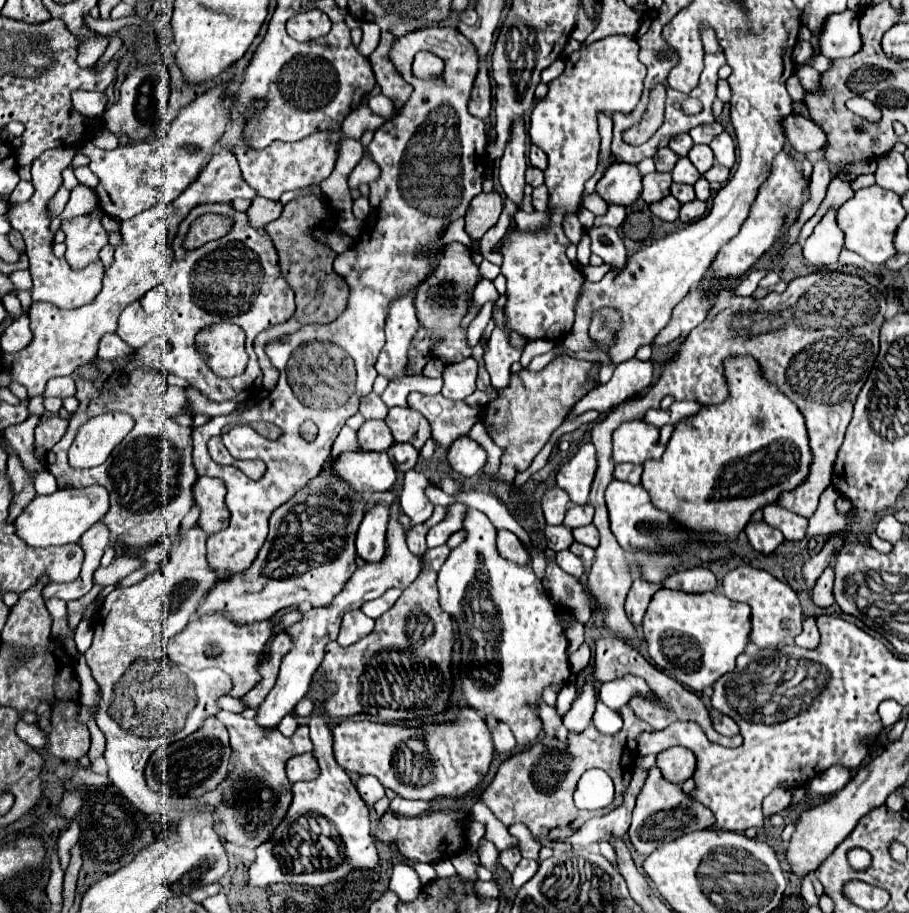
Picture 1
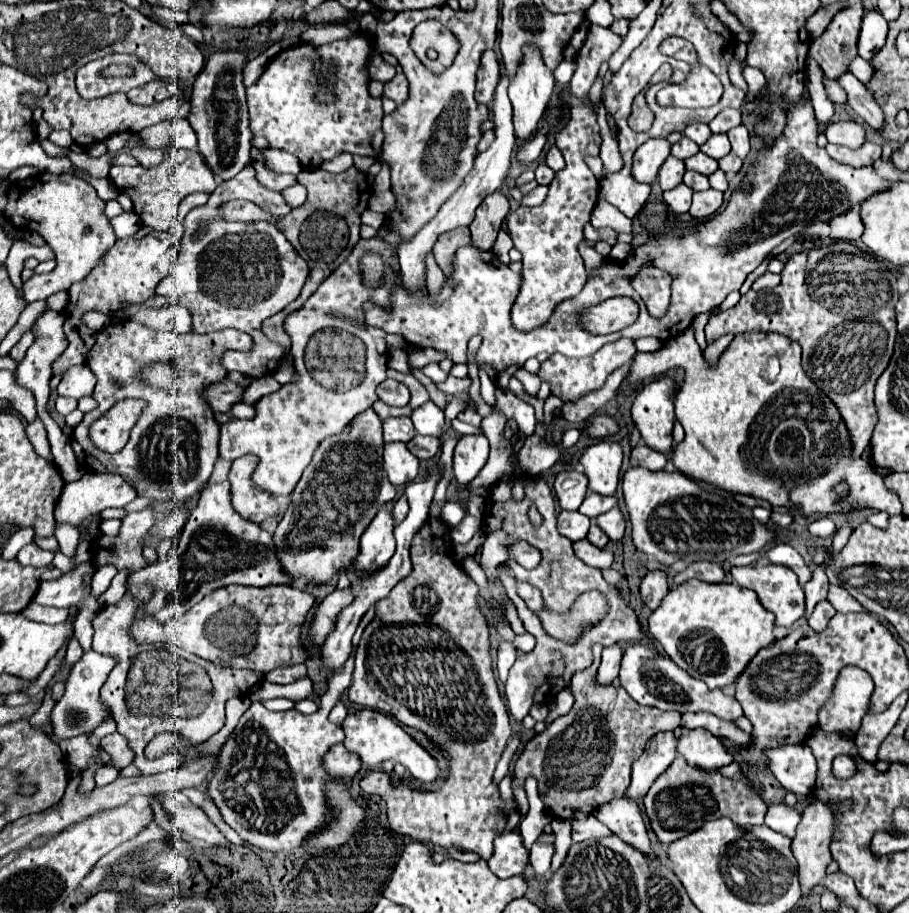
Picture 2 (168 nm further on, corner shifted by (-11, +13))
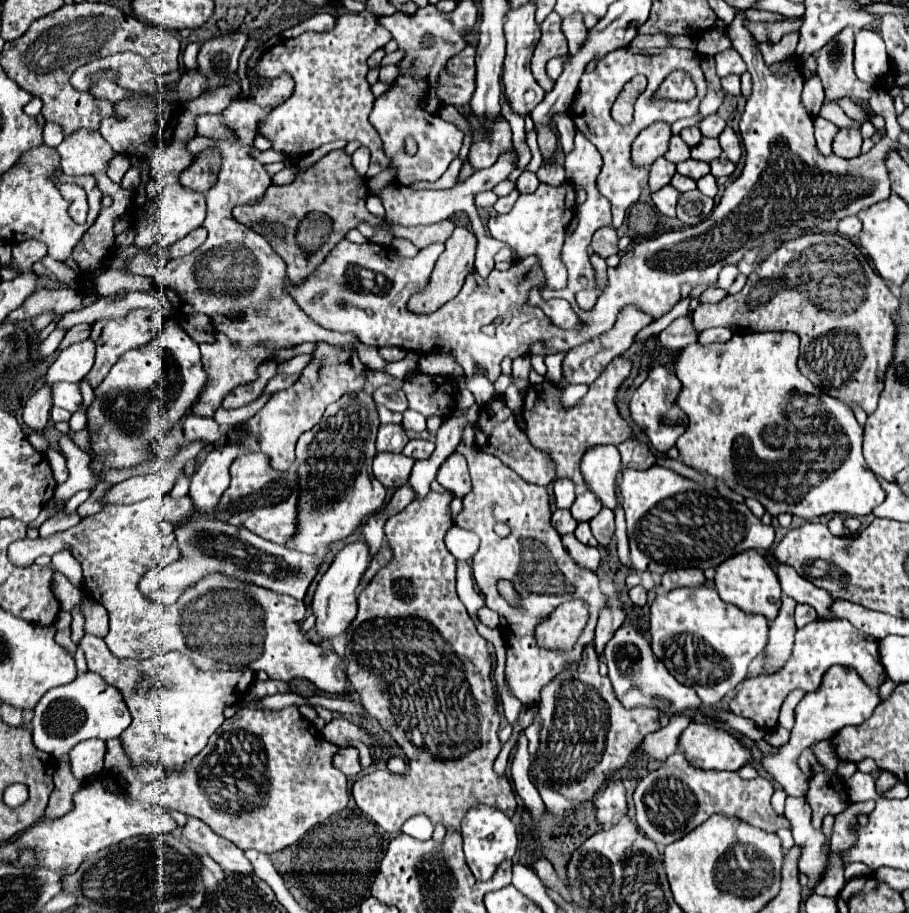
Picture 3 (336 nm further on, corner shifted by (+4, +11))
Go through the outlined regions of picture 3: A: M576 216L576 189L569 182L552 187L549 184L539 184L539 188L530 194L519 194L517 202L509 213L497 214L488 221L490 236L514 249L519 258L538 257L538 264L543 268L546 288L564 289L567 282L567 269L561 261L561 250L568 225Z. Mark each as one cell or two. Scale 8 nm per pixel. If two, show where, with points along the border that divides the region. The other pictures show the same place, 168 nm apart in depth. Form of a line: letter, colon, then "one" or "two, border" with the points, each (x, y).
A: one

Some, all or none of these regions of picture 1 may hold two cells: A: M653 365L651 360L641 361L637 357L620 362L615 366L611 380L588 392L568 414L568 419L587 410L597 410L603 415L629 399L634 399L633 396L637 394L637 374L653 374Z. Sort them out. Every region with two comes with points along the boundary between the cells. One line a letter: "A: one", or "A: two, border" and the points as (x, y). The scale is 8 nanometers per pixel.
A: one

